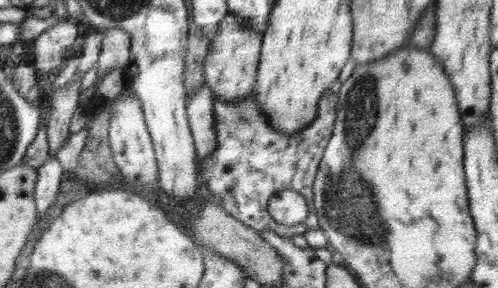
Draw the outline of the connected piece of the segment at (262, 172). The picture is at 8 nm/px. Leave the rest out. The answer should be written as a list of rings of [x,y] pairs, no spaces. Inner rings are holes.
[[[324,90],[322,98],[318,100],[318,112],[314,116],[314,120],[298,132],[294,134],[286,134],[279,132],[269,125],[266,117],[259,111],[257,102],[257,92],[252,91],[246,96],[246,100],[240,102],[228,102],[213,98],[214,101],[214,129],[216,129],[216,147],[210,156],[206,156],[199,165],[199,178],[204,181],[204,187],[208,189],[208,193],[214,197],[216,204],[221,206],[231,217],[240,220],[242,223],[248,224],[252,229],[258,232],[274,231],[277,235],[287,236],[304,236],[309,229],[318,229],[318,220],[316,218],[315,206],[313,205],[313,184],[316,176],[320,160],[328,145],[328,140],[332,136],[335,119],[337,116],[338,98],[332,90]],[[288,189],[303,193],[307,199],[309,215],[302,223],[296,225],[284,225],[278,223],[268,214],[268,201],[274,193],[282,192]]]

